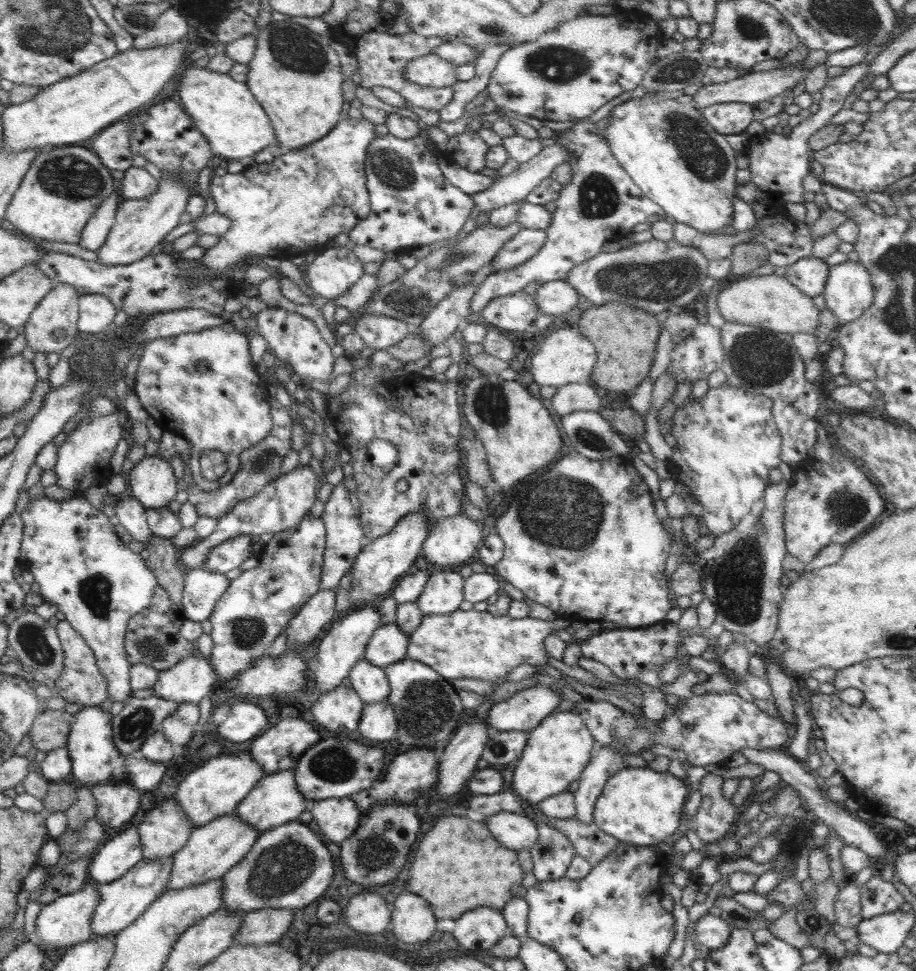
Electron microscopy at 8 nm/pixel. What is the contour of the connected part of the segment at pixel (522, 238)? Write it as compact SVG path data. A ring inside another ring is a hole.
M522 228L508 242L504 242L493 259L494 271L518 267L532 259L546 242L546 231Z

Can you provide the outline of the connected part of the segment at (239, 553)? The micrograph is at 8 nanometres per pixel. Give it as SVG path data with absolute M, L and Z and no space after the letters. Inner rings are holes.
M246 536L221 542L210 549L210 556L202 563L203 569L214 574L226 574L229 570L239 568L242 562L251 557L252 544L250 537Z

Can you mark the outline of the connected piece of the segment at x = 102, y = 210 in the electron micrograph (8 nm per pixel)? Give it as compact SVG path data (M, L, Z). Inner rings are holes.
M117 186L117 189L94 210L92 216L88 219L82 231L82 237L78 241L78 246L97 253L102 243L106 241L110 229L114 226L116 209L118 209L118 205L120 205L122 200L124 199Z

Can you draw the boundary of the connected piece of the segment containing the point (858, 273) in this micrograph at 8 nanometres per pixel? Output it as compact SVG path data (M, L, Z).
M852 261L829 267L823 294L826 308L832 310L840 325L860 318L874 304L870 273Z

